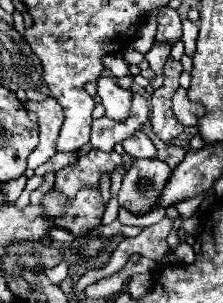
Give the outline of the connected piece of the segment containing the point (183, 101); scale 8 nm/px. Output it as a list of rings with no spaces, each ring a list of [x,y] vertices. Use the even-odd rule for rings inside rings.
[[[179,87],[173,93],[173,115],[175,115],[175,119],[183,127],[195,127],[197,125],[197,119],[203,115],[203,109],[201,109],[201,105],[191,103],[187,99],[187,89]]]

